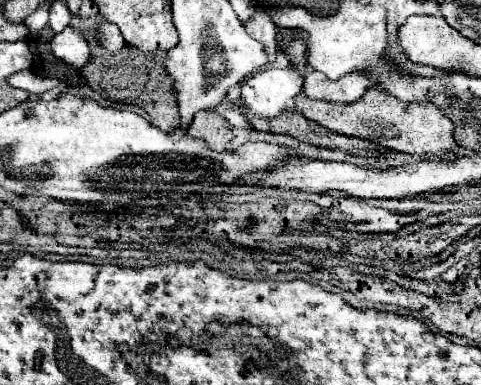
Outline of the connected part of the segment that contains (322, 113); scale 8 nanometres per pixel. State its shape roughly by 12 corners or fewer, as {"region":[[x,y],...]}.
{"region":[[372,87],[352,105],[308,101],[296,111],[386,149],[442,157],[460,151],[432,105]]}

